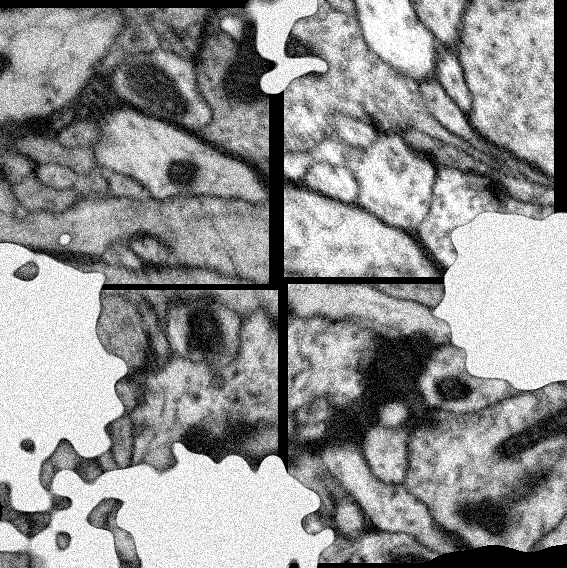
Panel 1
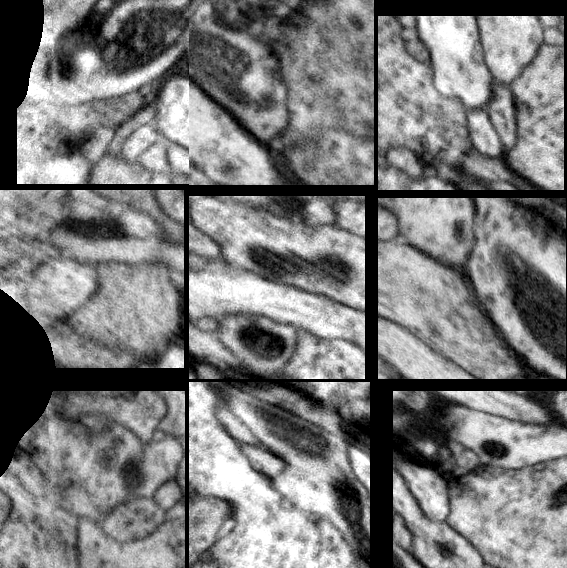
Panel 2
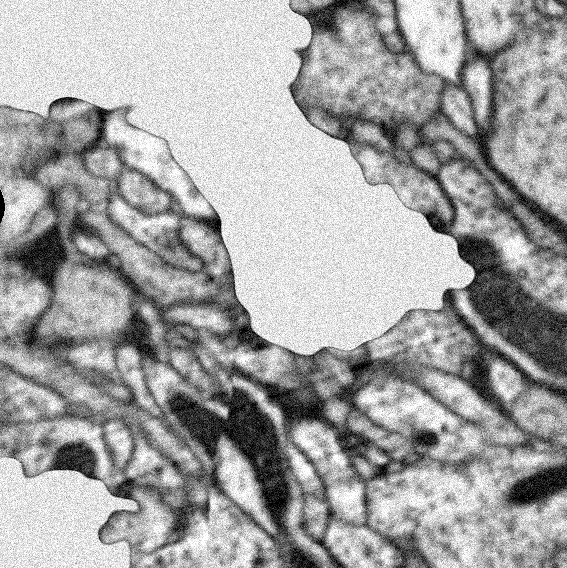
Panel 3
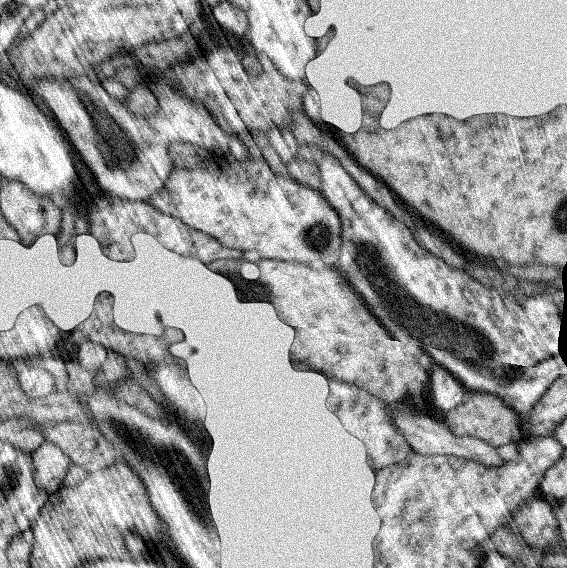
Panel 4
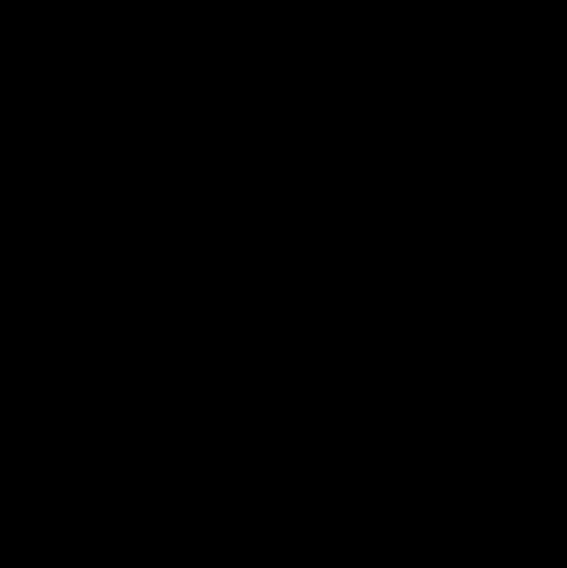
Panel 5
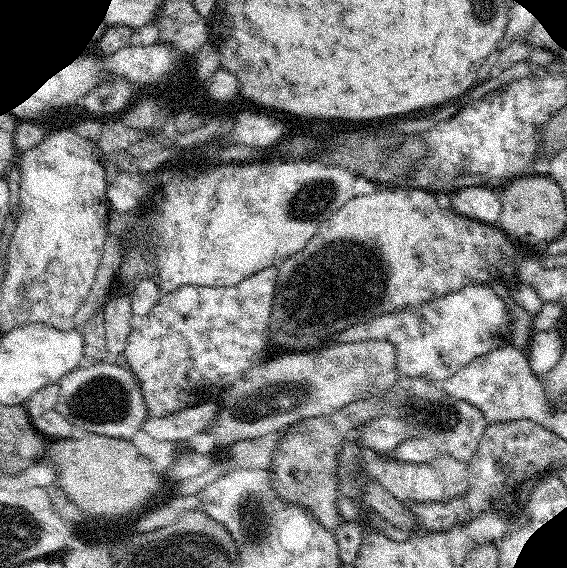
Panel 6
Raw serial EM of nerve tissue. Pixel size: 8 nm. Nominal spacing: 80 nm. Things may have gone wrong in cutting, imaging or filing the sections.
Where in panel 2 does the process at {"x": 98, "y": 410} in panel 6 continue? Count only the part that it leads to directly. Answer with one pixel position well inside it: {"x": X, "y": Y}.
{"x": 186, "y": 162}

